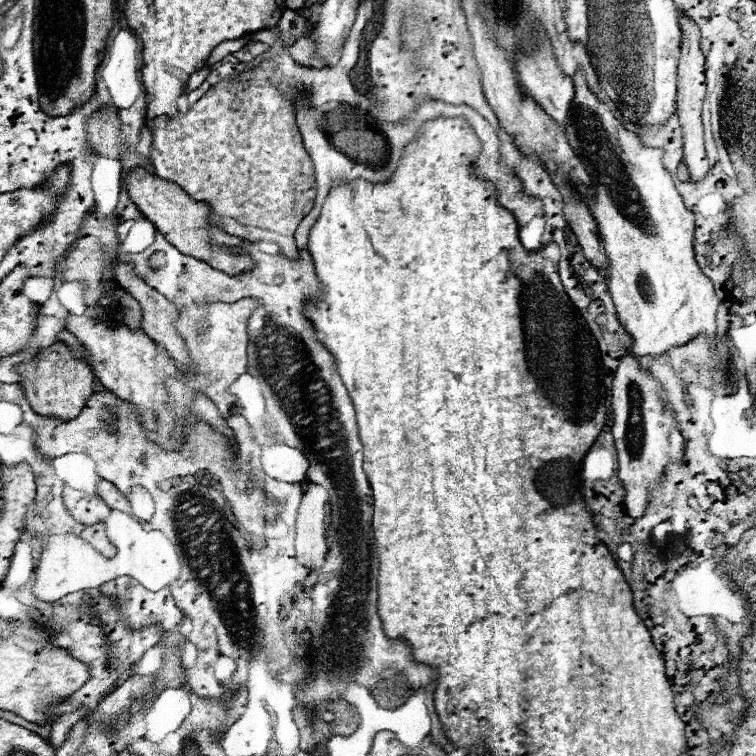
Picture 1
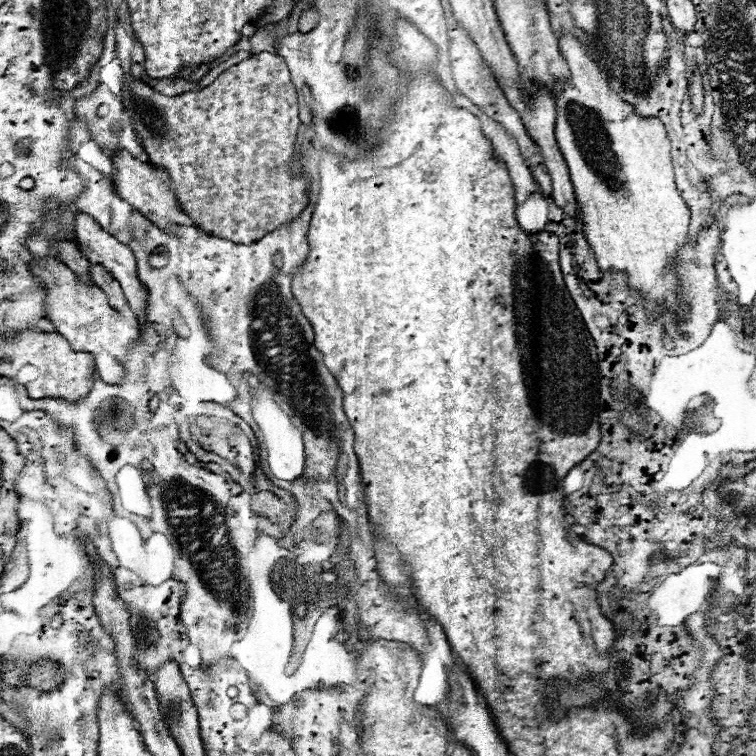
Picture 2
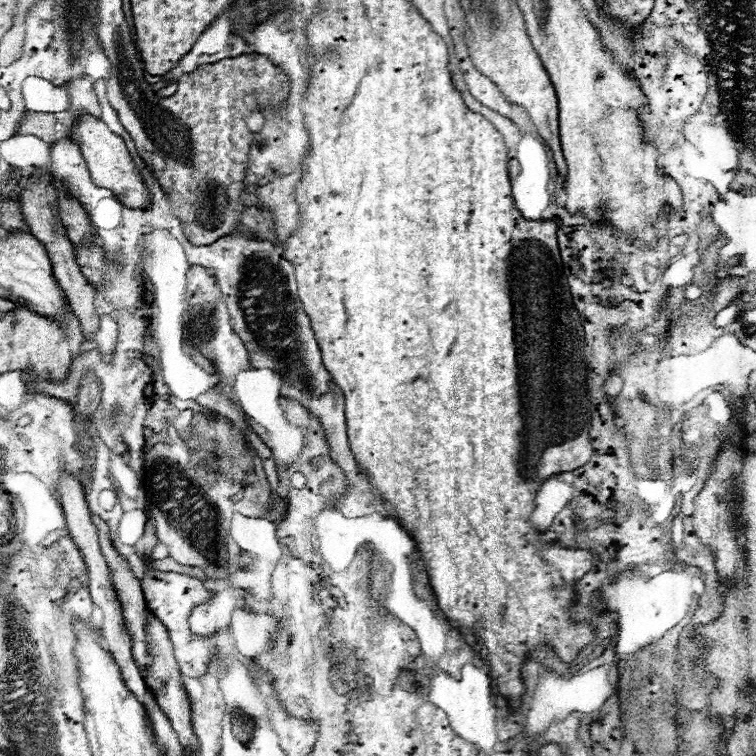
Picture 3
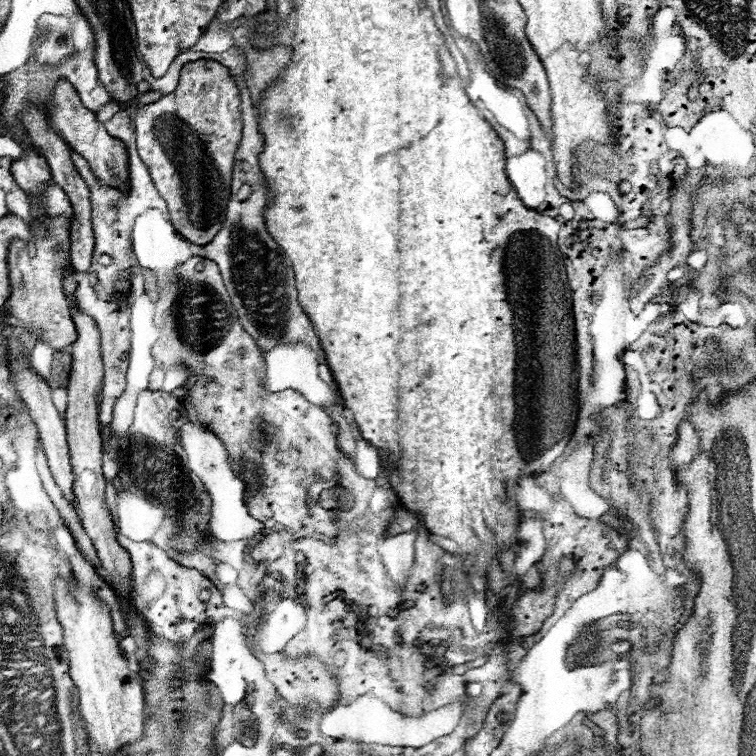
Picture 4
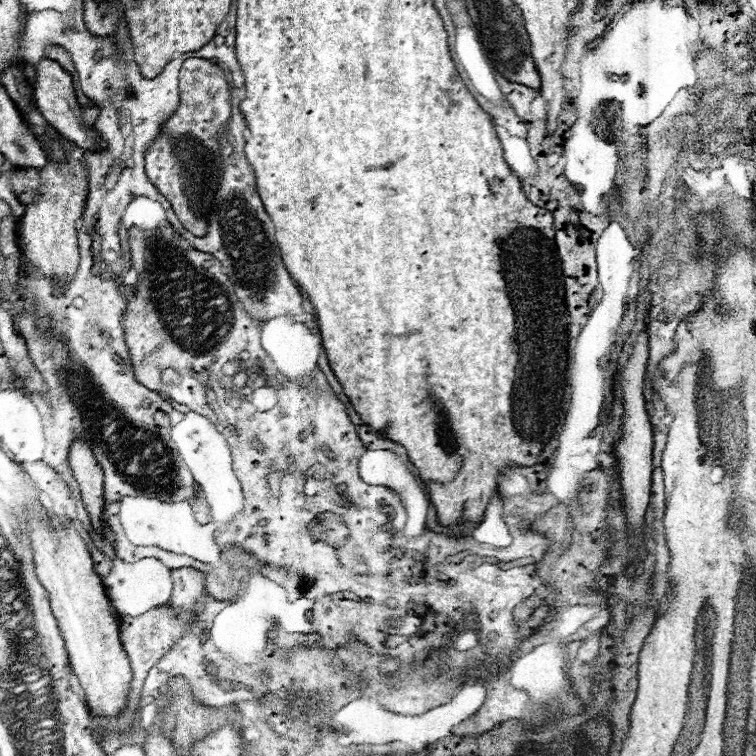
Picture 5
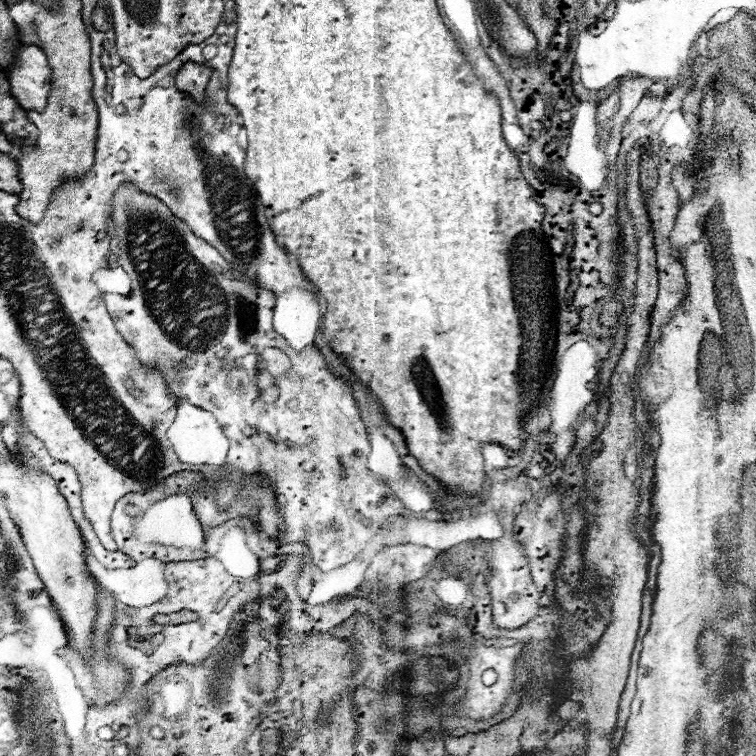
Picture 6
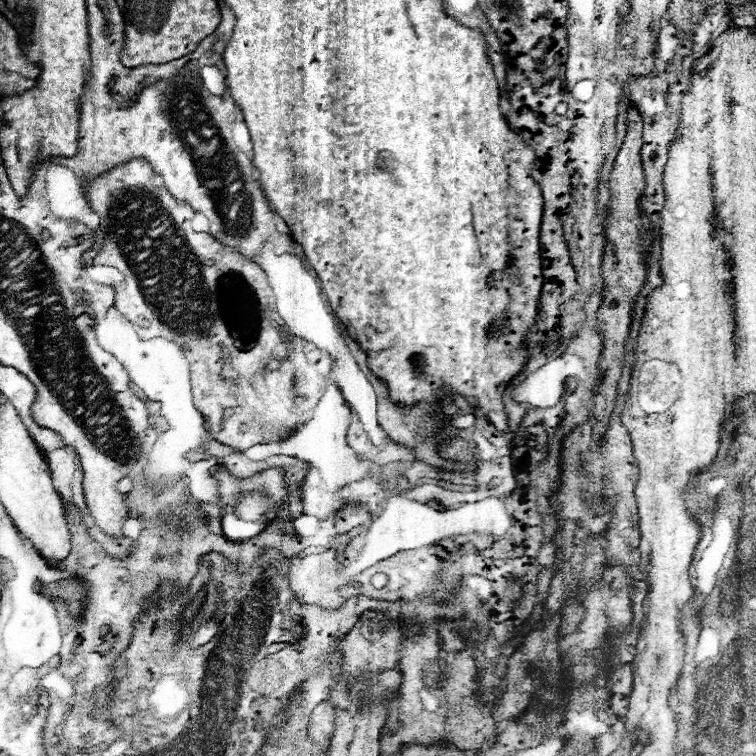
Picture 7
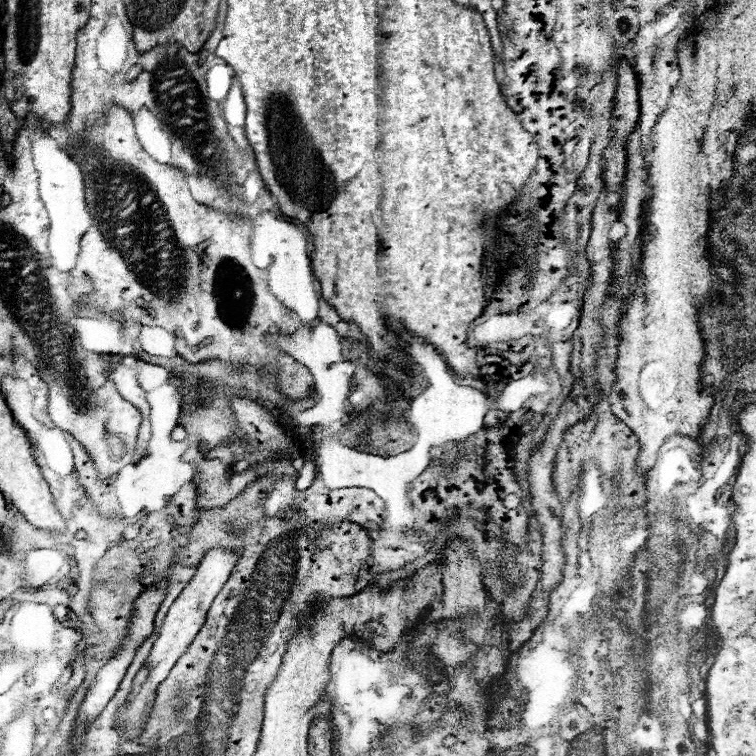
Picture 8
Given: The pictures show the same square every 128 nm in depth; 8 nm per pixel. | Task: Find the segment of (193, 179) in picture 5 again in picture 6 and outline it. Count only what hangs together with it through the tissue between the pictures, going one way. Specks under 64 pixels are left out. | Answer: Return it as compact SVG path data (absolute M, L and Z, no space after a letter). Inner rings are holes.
M186 62L178 74L176 74L176 88L180 92L188 92L198 104L206 104L206 86L210 82L212 68L198 64L198 62Z

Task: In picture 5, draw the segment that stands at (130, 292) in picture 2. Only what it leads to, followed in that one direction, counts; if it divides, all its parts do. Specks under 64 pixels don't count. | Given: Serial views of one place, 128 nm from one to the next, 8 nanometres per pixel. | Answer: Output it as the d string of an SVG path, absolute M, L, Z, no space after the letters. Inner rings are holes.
M34 168L12 172L12 190L16 192L16 196L22 204L30 204L34 200L38 186L40 186L40 176L36 174Z

